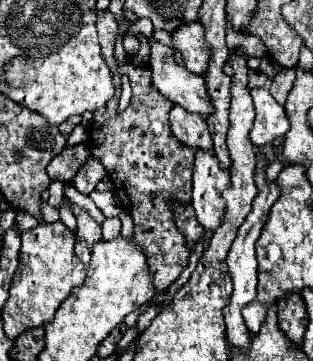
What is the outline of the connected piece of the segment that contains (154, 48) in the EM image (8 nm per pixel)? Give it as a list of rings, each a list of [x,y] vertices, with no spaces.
[[[157,40],[155,44],[151,44],[149,68],[151,68],[153,86],[167,100],[183,106],[187,112],[197,112],[203,116],[213,112],[213,106],[205,90],[205,78],[177,64],[173,50],[169,46]]]

